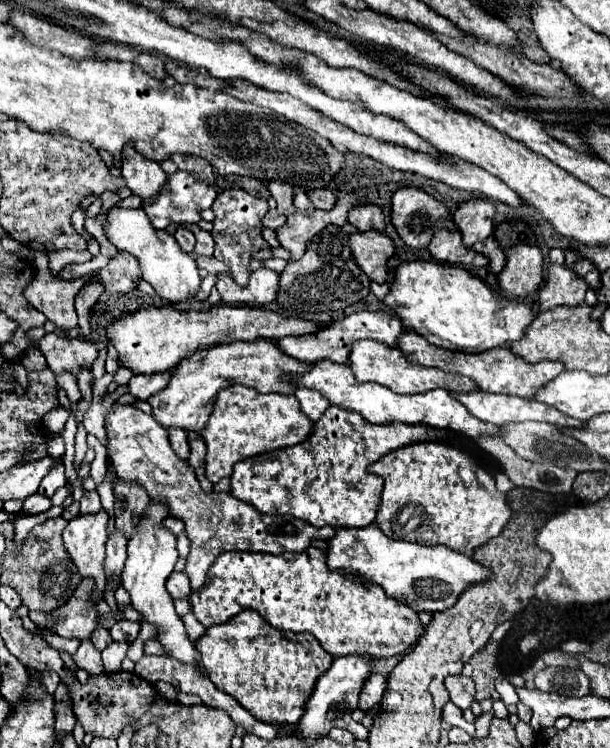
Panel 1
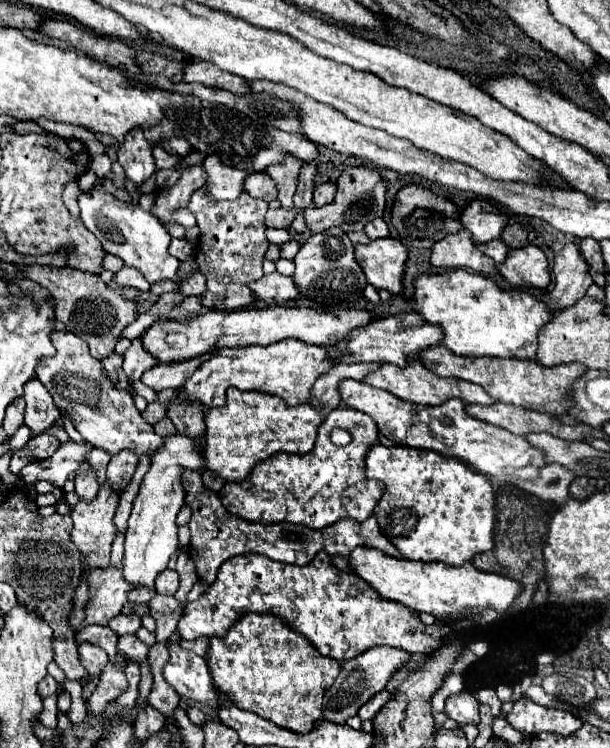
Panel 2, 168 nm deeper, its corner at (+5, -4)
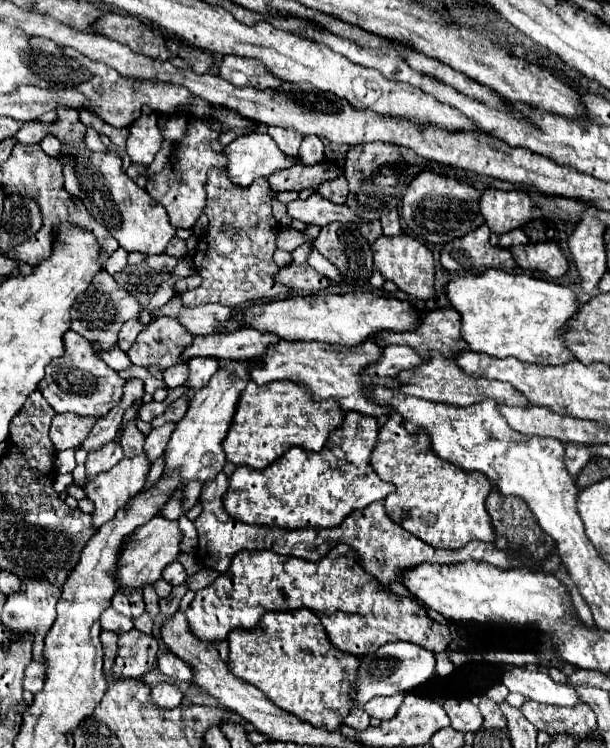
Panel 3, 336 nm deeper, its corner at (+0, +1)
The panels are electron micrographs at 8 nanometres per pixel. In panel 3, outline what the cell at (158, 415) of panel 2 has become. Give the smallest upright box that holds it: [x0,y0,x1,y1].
[164,366,188,388]

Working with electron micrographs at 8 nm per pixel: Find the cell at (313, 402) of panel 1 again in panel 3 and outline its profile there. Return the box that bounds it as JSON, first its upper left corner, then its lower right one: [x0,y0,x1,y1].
[366,346,424,376]

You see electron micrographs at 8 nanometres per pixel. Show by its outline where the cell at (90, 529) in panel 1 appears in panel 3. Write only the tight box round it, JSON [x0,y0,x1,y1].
[86,454,152,528]

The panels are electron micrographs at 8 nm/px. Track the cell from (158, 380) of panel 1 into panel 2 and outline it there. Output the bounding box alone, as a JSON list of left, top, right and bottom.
[141,355,211,391]

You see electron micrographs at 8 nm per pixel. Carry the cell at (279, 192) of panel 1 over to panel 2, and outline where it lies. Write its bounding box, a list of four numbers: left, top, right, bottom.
[267,157,301,209]

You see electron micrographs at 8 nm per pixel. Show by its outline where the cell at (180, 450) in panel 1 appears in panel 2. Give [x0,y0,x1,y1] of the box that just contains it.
[155,417,177,439]

